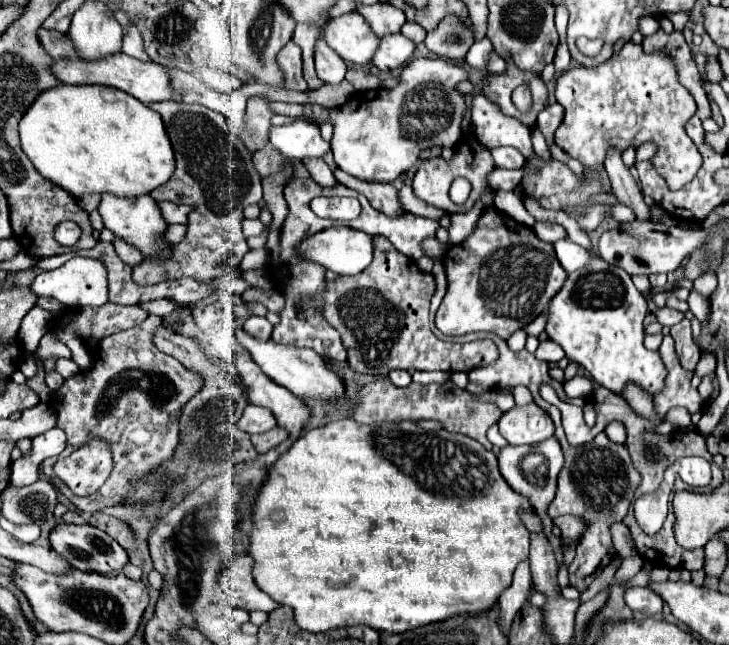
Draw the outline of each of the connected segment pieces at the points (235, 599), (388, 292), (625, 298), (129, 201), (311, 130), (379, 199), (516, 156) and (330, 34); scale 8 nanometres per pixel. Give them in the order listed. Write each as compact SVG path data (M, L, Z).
M239 554L235 558L231 556L223 564L219 586L225 592L227 604L243 608L247 612L251 612L251 610L271 612L271 610L279 608L279 602L275 602L265 592L261 592L257 588L257 584L253 582L251 564L253 564L253 560L247 554Z
M375 236L375 256L369 268L355 276L341 276L339 282L329 282L323 294L323 316L341 334L349 352L349 366L357 372L373 376L387 376L391 370L443 370L443 372L469 372L475 366L489 364L497 358L497 346L491 340L477 340L467 344L453 344L439 340L429 328L429 302L437 292L433 274L425 274L417 268L415 260L403 256L393 248L385 236Z
M521 186L515 188L515 194L519 194L525 202L525 208L535 220L549 220L555 224L561 224L569 240L583 246L589 252L589 264L577 272L571 272L563 284L563 288L553 296L553 300L547 306L547 326L545 332L549 340L557 342L569 360L583 366L591 378L605 386L607 390L621 394L627 382L635 382L641 388L645 388L649 394L655 394L663 388L665 380L665 366L659 358L659 352L647 350L643 346L643 320L647 314L647 300L641 296L641 292L633 286L631 276L613 264L607 264L601 260L601 256L593 250L591 240L573 218L569 218L563 212L547 212L543 210L535 200L523 196Z
M101 194L101 202L97 206L97 212L101 214L105 226L113 230L113 234L125 238L129 244L137 246L143 256L167 256L169 244L159 240L159 236L165 232L167 224L151 196L135 196L135 198L121 198L111 194Z
M295 120L285 126L271 126L269 142L285 158L321 158L329 150L329 144L321 138L319 128L305 120Z
M335 168L333 170L337 182L341 182L343 186L347 188L353 188L357 192L361 192L369 204L377 210L381 210L383 214L387 216L399 216L403 212L399 200L397 200L397 190L393 188L393 184L381 184L381 182L365 182L365 180L359 180L355 176L349 176L345 174L341 168Z
M505 146L505 148L493 148L491 150L491 156L495 160L495 168L521 168L525 158L523 154L517 150L517 148L511 148L511 146Z
M347 12L331 18L323 30L323 36L327 46L351 64L369 64L379 46L379 38L371 32L359 12Z

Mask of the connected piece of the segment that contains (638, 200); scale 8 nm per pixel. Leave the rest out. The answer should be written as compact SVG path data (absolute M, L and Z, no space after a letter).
M615 148L607 150L605 156L605 170L611 182L611 190L613 194L629 208L635 210L637 220L649 220L649 206L643 202L643 194L635 182L635 178L631 176L629 168L623 164L621 160L621 152Z

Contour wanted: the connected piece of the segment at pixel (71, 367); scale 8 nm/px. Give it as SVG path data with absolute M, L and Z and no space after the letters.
M59 358L55 364L57 364L57 368L55 368L55 370L59 370L63 378L69 378L69 376L73 376L73 374L77 374L77 372L79 372L79 366L77 366L73 360Z

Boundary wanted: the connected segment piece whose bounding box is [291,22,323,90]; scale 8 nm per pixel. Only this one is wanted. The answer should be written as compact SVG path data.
M299 22L291 40L303 50L303 74L305 74L305 80L309 84L309 90L321 88L323 82L317 78L315 64L313 64L315 44L317 44L317 26L315 24L301 24Z

